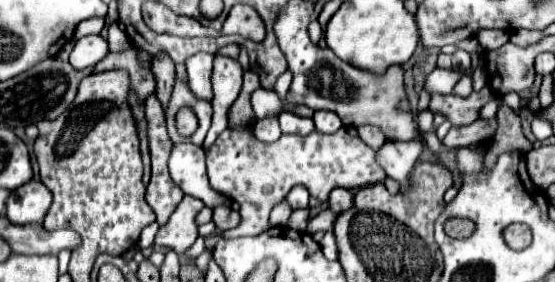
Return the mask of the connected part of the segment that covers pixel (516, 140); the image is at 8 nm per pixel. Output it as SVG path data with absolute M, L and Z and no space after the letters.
M501 105L497 119L499 119L499 129L497 129L493 141L489 143L489 151L487 151L485 161L483 161L485 169L493 167L497 163L497 157L503 155L503 153L509 153L509 151L515 151L515 149L530 151L533 148L533 144L523 135L519 115L511 107Z

